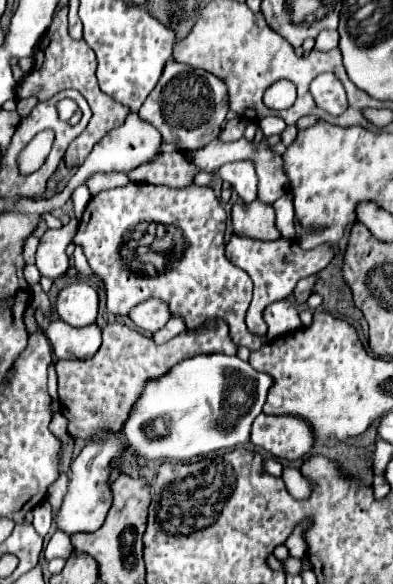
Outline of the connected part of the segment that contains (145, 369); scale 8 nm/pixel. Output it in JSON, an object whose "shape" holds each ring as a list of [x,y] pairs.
{"shape":[[[212,321],[194,331],[184,331],[164,345],[156,345],[150,337],[128,329],[122,323],[110,323],[102,329],[102,347],[92,359],[86,361],[58,361],[58,397],[60,411],[68,419],[70,437],[84,441],[96,439],[106,431],[120,431],[128,419],[130,405],[136,401],[140,387],[154,377],[164,375],[178,361],[200,353],[226,353],[236,355],[236,345],[228,335],[224,321]]]}

